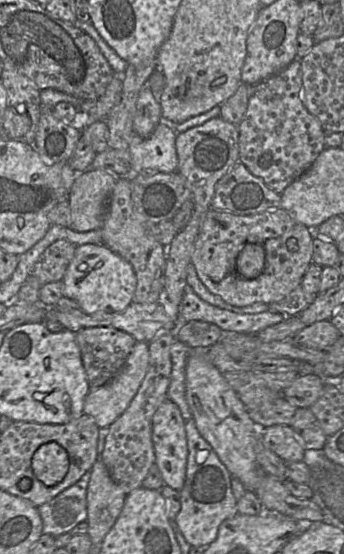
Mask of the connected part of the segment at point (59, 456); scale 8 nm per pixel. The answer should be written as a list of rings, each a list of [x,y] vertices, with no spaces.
[[[56,442],[42,444],[33,454],[31,467],[36,478],[45,486],[60,483],[69,470],[67,451]]]

